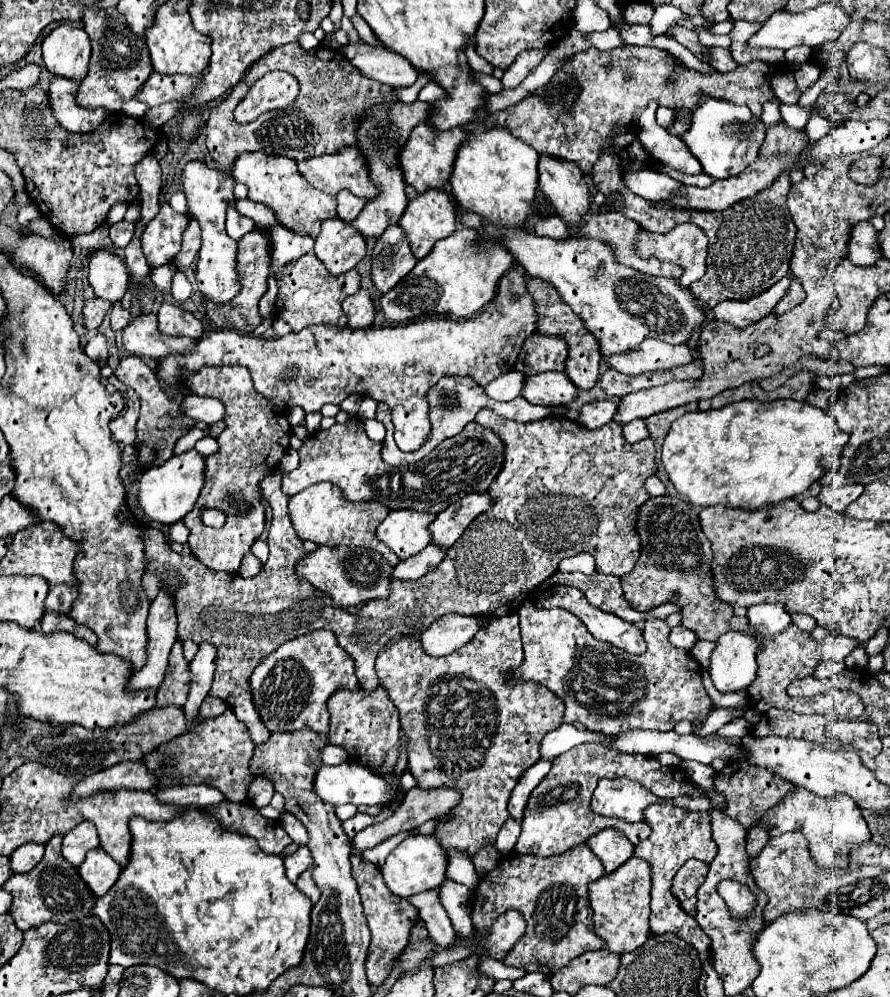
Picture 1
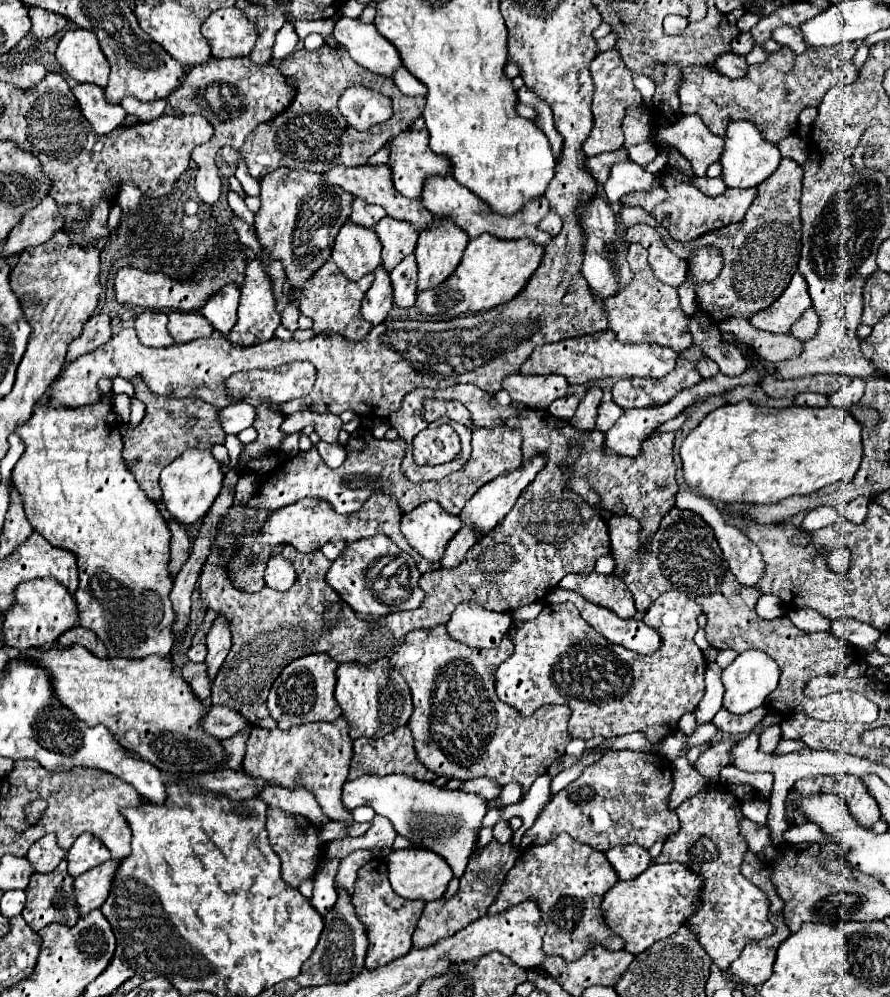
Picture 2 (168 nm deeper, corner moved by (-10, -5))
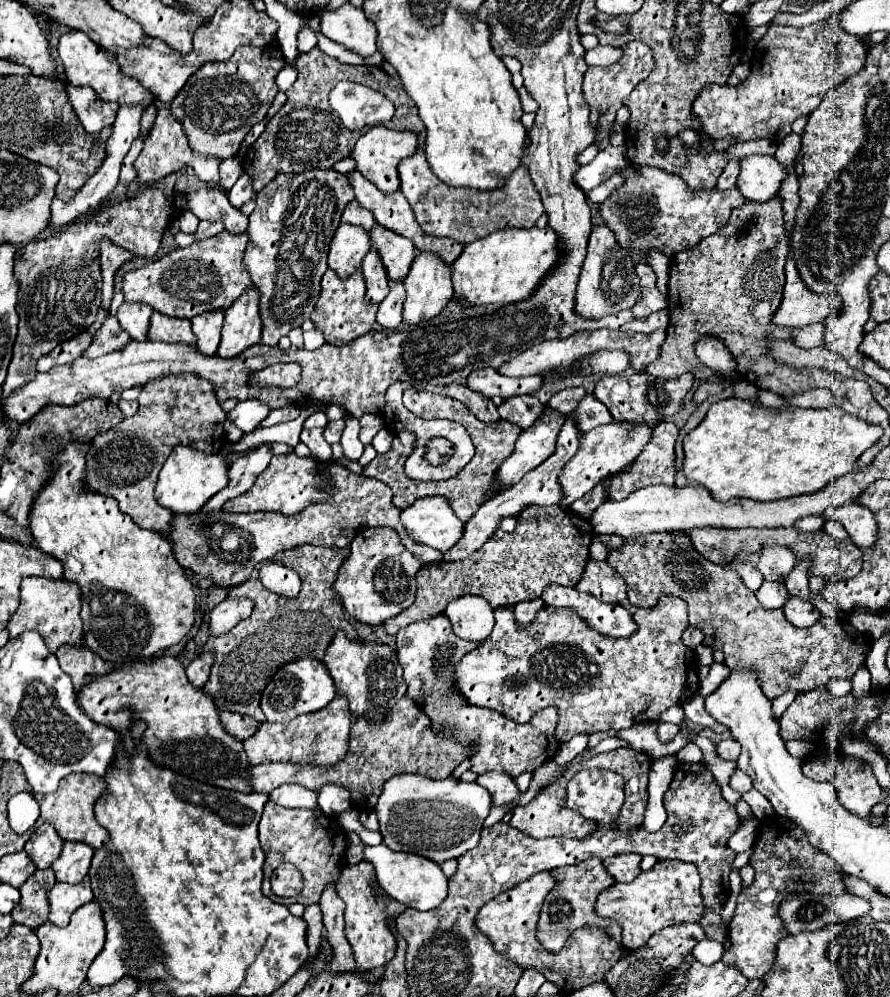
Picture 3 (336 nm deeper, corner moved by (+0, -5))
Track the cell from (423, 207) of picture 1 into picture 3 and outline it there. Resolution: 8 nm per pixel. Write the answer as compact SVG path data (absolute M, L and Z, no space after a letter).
M418 252L408 276L404 278L406 288L406 302L404 302L404 322L418 324L422 320L430 320L442 312L446 302L452 298L452 282L450 282L452 268L440 256L432 252Z

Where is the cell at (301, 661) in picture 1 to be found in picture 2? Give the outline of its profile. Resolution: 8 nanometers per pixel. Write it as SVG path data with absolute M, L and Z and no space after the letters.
M310 654L290 662L280 672L268 696L268 710L270 710L270 716L278 722L278 728L288 730L290 726L296 726L296 724L334 722L338 718L336 698L334 698L336 668L338 664L330 660L326 654Z

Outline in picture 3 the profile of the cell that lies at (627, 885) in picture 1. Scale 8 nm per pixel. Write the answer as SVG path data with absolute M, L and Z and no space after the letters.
M658 860L652 870L642 872L636 880L628 884L612 884L596 900L596 914L602 918L612 918L622 928L624 950L636 950L648 942L658 930L680 924L680 922L700 922L704 910L700 896L700 874L694 864L680 860Z

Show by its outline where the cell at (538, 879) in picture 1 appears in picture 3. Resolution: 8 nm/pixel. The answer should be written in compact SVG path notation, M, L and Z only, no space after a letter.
M592 856L584 862L564 866L564 868L556 868L556 870L552 870L552 876L556 878L556 884L544 900L544 906L542 906L542 912L540 912L540 922L538 922L538 940L544 946L544 950L560 952L562 946L566 944L568 936L576 928L582 928L582 926L596 926L596 928L608 932L616 942L622 940L622 934L620 934L622 930L620 930L618 922L604 920L604 918L596 916L596 912L594 912L594 902L596 902L598 894L614 884L610 874L602 866L600 858Z

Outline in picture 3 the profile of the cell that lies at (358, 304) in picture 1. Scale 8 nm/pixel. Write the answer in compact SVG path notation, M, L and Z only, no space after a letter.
M374 248L362 262L362 274L366 278L366 298L364 300L368 304L380 304L388 294L388 274Z

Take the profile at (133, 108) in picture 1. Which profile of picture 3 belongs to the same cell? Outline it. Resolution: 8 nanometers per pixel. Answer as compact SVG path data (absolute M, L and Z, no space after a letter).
M70 30L66 32L60 42L58 42L58 56L64 64L64 72L66 78L72 86L90 86L94 88L94 92L108 102L116 102L120 106L136 106L136 104L144 104L150 106L154 102L154 96L148 94L148 90L144 90L136 80L132 78L124 78L120 74L120 66L116 62L116 58L112 58L112 54L108 54L106 50L102 50L100 46L96 46L84 32L80 30Z

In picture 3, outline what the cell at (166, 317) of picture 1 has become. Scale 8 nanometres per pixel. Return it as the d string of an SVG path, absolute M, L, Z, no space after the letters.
M154 312L150 318L150 330L148 330L150 340L160 340L160 342L188 342L196 344L196 336L192 332L190 320L184 318L170 318L166 314Z

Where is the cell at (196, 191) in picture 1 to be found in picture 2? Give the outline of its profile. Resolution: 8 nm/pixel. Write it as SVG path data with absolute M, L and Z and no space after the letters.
M226 284L210 302L202 308L202 316L218 330L220 334L228 336L234 322L236 322L236 308L238 308L240 290L234 284Z

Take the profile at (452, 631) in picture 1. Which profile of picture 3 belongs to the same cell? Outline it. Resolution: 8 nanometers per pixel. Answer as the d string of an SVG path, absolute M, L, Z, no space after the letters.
M460 596L446 606L446 618L462 640L484 642L494 628L494 614L480 596Z

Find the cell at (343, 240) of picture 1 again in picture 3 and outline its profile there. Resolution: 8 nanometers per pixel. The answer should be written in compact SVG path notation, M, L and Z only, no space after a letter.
M340 224L328 252L328 266L340 276L348 278L358 272L364 256L370 252L370 236L364 228L352 224Z

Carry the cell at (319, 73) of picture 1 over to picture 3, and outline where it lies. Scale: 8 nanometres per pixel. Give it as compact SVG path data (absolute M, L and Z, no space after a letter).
M312 48L310 52L300 52L298 58L294 60L294 66L298 70L298 78L292 84L290 90L286 90L286 104L270 118L268 130L260 136L260 142L254 142L248 148L248 174L254 180L254 190L262 190L276 174L280 172L290 172L290 174L300 174L304 170L316 170L316 168L332 168L336 162L342 158L350 156L354 150L354 144L362 136L362 132L350 132L346 130L338 118L336 112L328 106L328 92L332 86L340 80L350 80L364 84L372 90L382 92L386 98L390 98L396 106L396 114L386 126L392 126L392 130L410 130L410 132L422 132L424 124L420 122L420 116L416 114L416 104L412 98L408 98L400 78L390 80L386 72L378 66L350 66L342 64L336 58L322 56L318 48Z

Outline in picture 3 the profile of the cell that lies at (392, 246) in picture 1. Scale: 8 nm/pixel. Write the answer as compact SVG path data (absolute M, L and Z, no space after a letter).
M390 280L388 286L390 286L390 292L378 308L376 322L386 330L396 330L402 322L402 304L406 298L406 290L402 280Z

